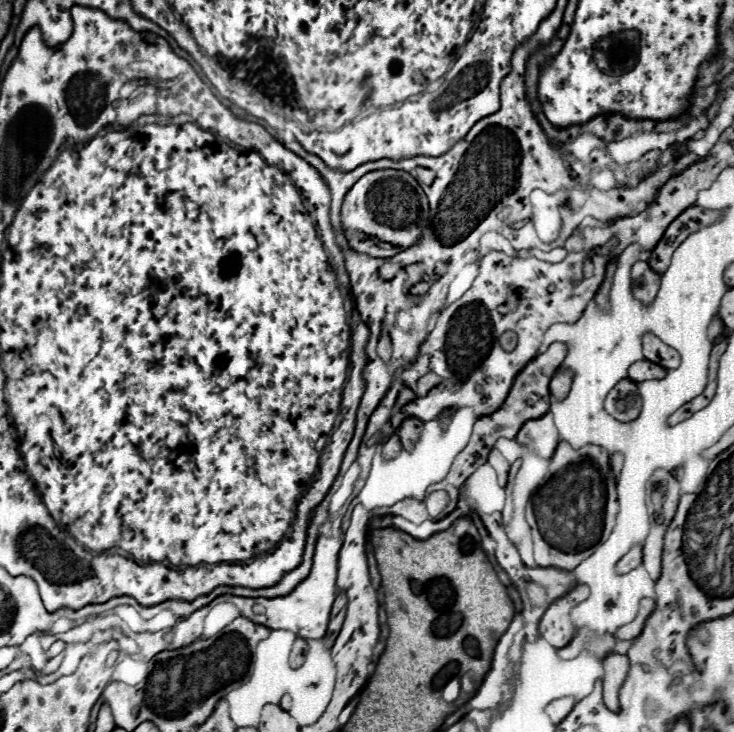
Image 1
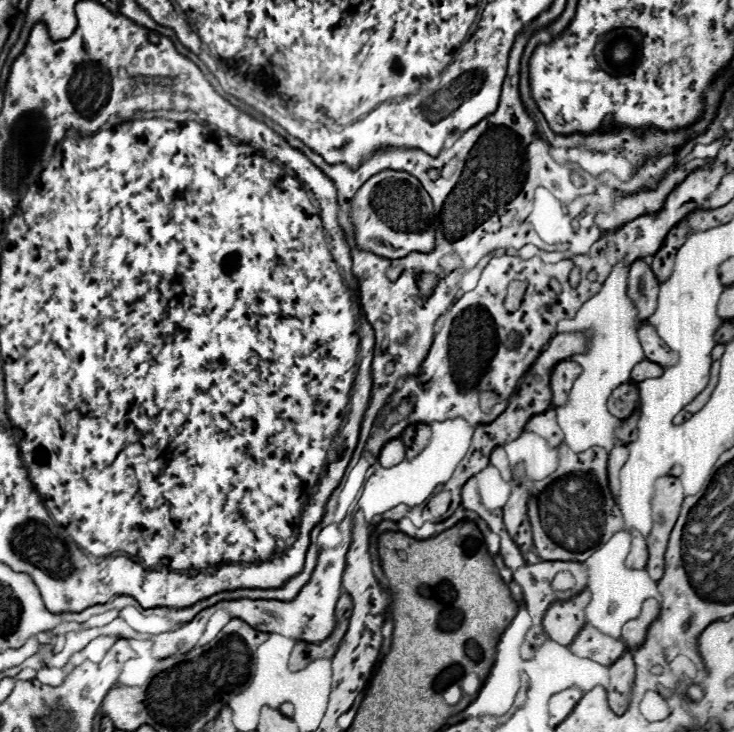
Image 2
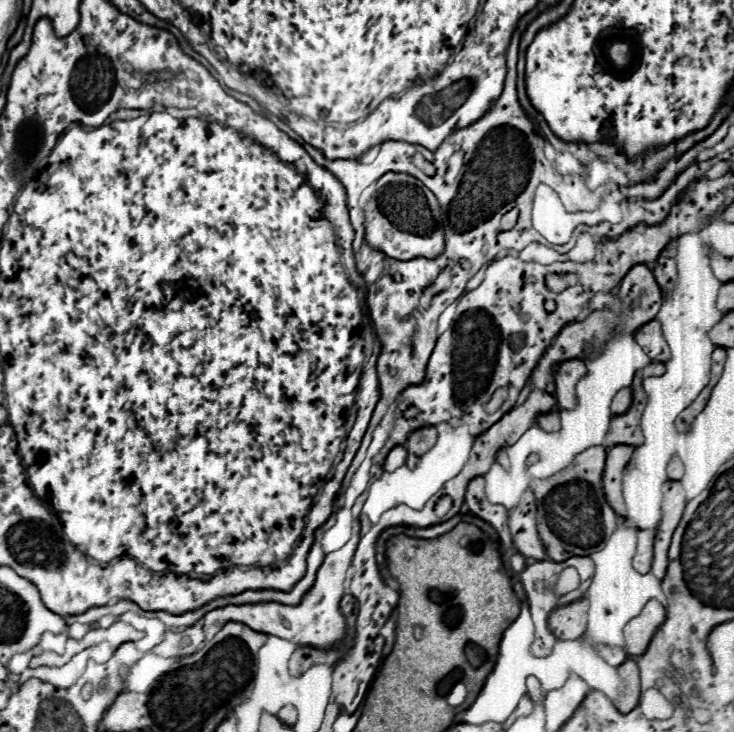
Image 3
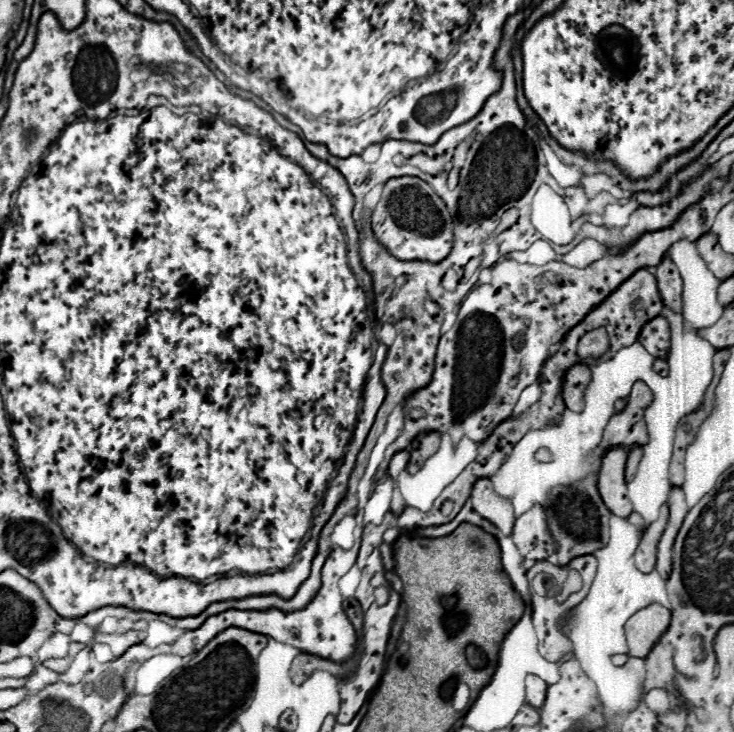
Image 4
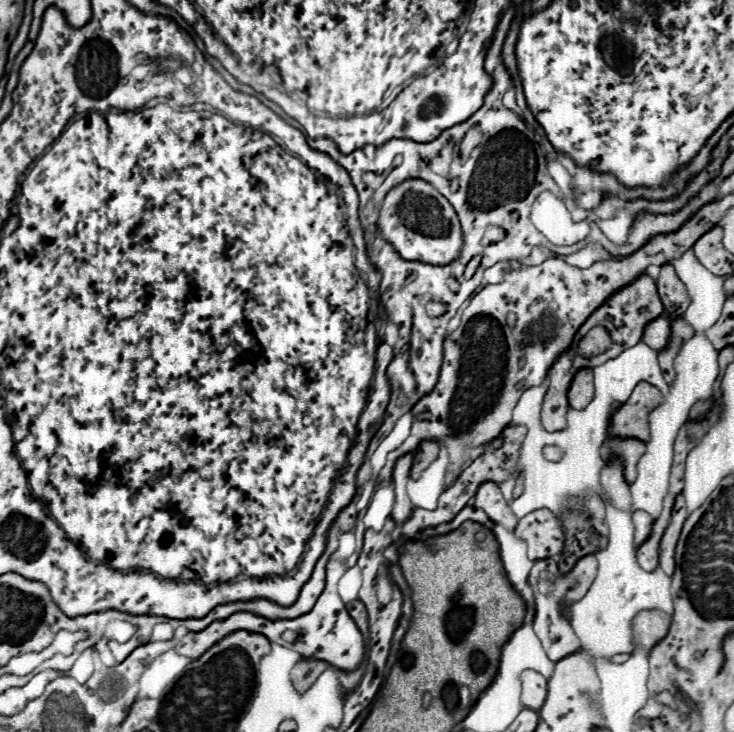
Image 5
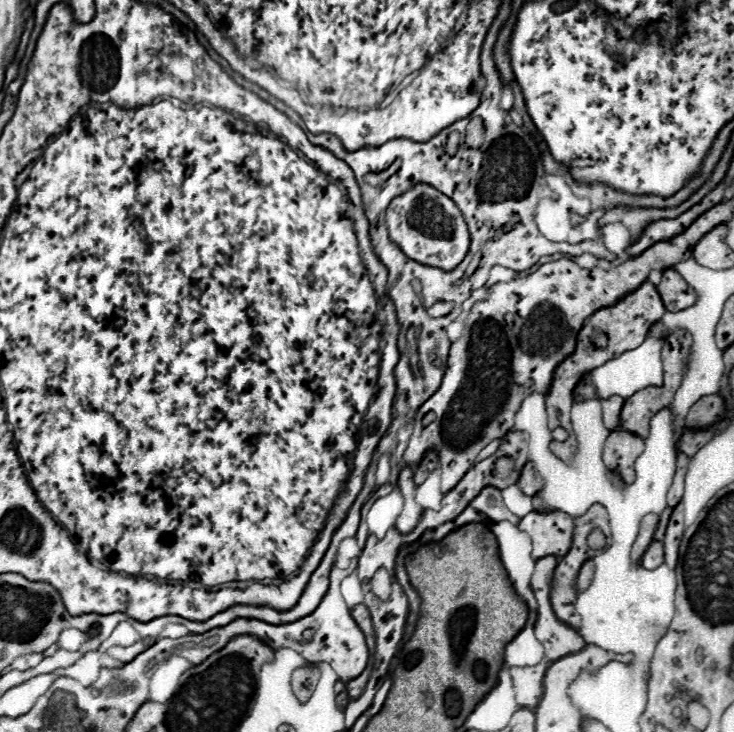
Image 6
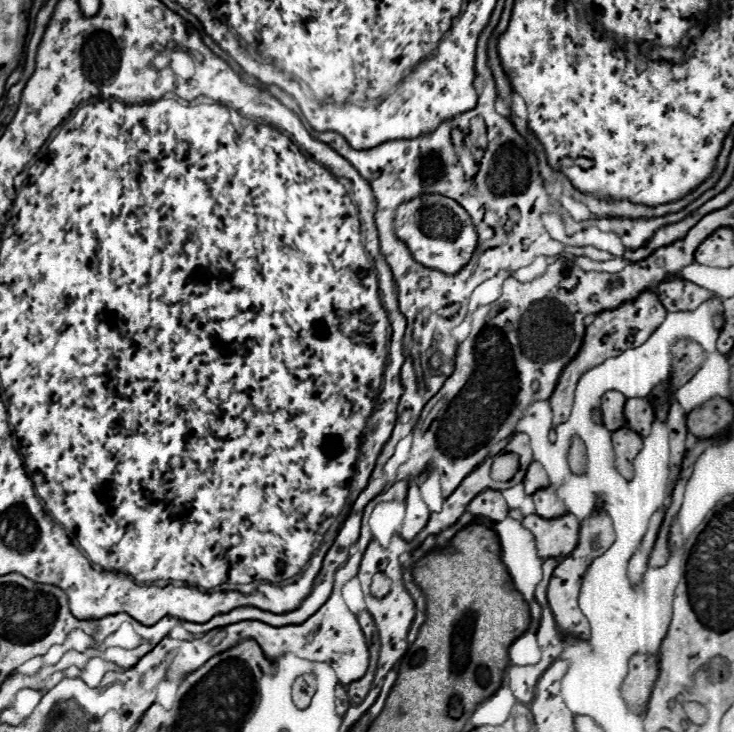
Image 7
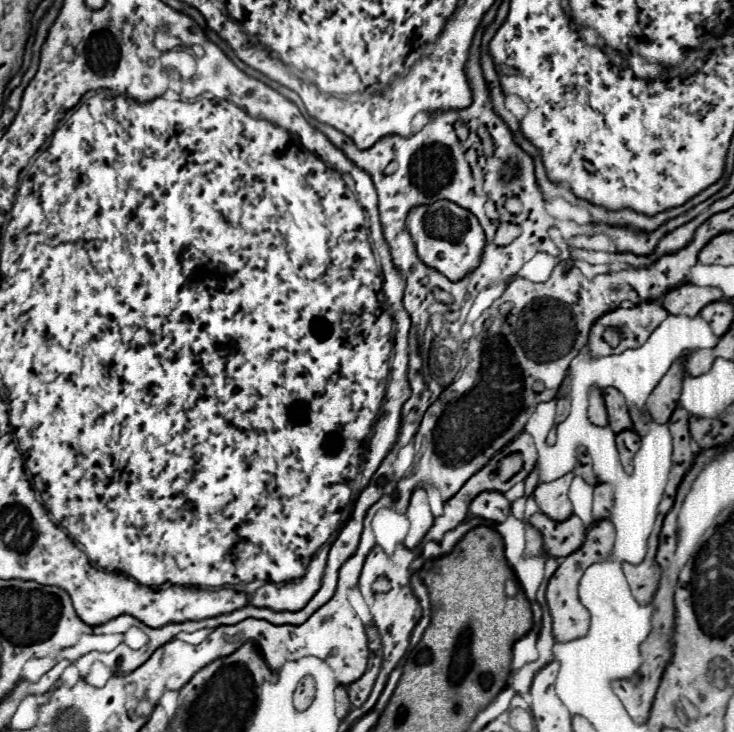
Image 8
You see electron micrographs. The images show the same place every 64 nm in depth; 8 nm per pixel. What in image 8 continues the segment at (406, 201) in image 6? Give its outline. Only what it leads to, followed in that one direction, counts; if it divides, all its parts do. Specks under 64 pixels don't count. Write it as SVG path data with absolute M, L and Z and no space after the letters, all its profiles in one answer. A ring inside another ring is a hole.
M438 200L428 206L412 208L406 218L406 228L412 240L416 242L418 256L428 266L440 270L444 276L448 276L454 282L462 280L464 276L468 276L478 268L486 248L486 236L476 216L470 210L460 208L450 200Z

